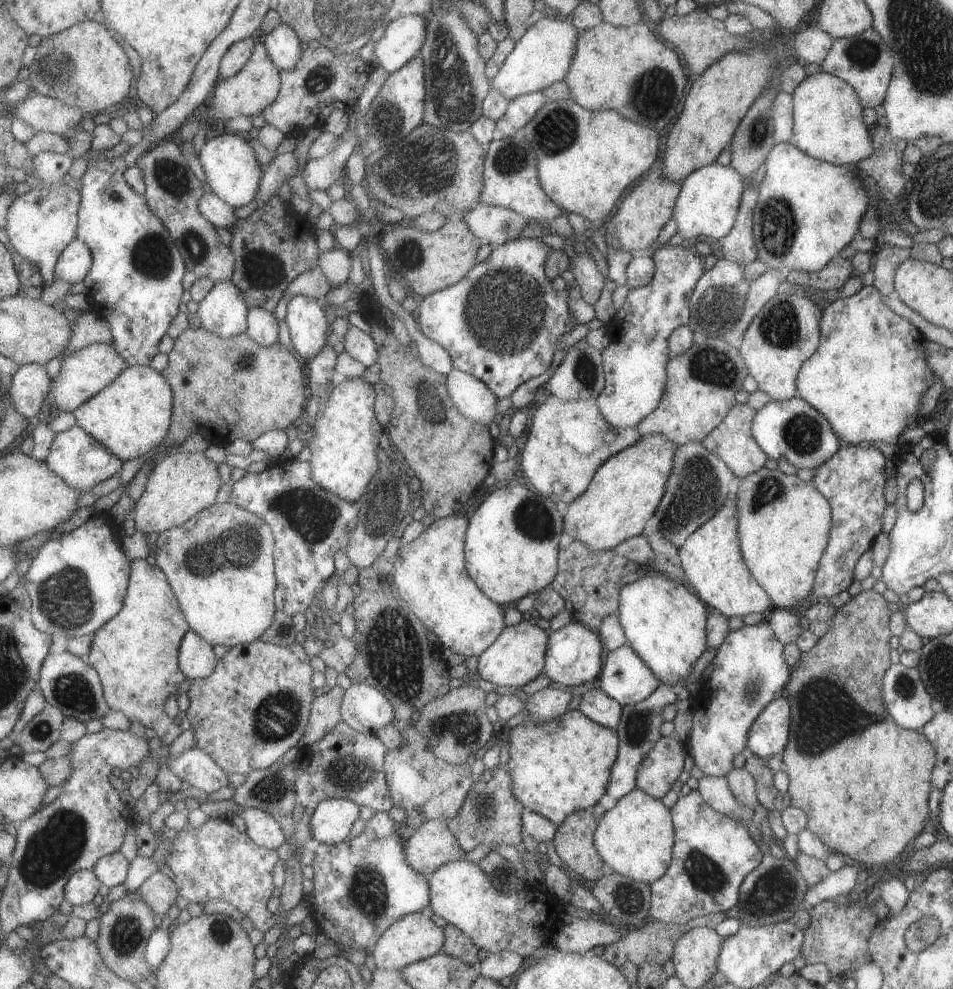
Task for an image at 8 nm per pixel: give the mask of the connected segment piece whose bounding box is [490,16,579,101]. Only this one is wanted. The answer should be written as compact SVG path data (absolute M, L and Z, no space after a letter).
M544 16L529 25L525 34L514 42L512 51L490 81L491 89L498 90L510 101L519 95L542 91L553 83L563 81L573 58L579 32L567 19L555 20L551 16Z

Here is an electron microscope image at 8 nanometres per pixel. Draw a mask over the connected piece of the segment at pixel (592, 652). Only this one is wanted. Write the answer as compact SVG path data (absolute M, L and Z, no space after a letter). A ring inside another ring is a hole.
M575 620L555 631L549 630L542 671L551 681L559 682L563 687L589 685L601 672L601 643L596 630Z

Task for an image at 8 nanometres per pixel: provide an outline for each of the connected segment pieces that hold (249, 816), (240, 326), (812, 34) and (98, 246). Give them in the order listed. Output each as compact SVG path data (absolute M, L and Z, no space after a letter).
M243 808L240 815L245 820L248 835L262 847L277 850L288 841L279 821L263 809Z
M231 279L216 282L213 290L199 303L201 326L229 338L248 332L250 306L245 293Z
M819 27L807 28L793 40L794 56L807 63L820 64L832 47L833 38Z
M100 156L97 158L98 162L91 166L88 166L85 174L83 175L83 187L81 188L83 194L82 207L80 208L80 223L78 226L78 238L83 239L92 250L94 256L94 265L92 271L89 272L87 278L84 280L87 287L86 296L88 297L90 310L95 311L98 315L106 318L110 322L112 333L114 334L113 346L128 360L130 366L149 364L153 360L153 356L159 354L159 343L163 340L163 337L168 334L169 327L174 318L179 316L179 304L181 304L181 296L185 292L183 288L183 278L187 274L188 268L181 254L180 248L177 246L174 238L169 234L168 226L153 212L153 209L149 206L148 200L145 195L140 195L125 178L125 173L129 169L126 164L126 160L123 157L116 158L112 161L101 161Z

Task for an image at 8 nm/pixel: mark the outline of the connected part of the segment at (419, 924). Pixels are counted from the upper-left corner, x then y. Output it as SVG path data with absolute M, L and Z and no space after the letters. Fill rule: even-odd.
M419 911L403 915L394 920L377 939L372 948L373 960L377 967L385 970L400 970L408 964L423 960L439 953L444 945L444 930Z

